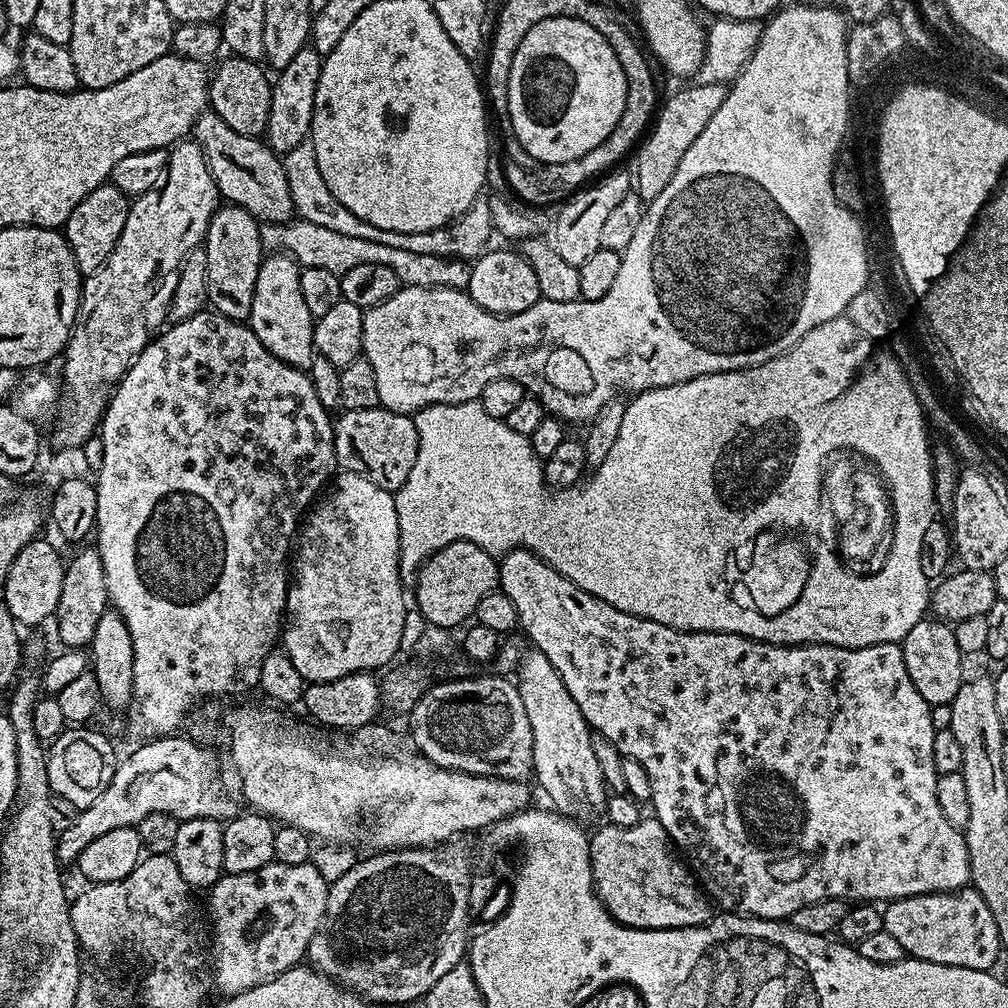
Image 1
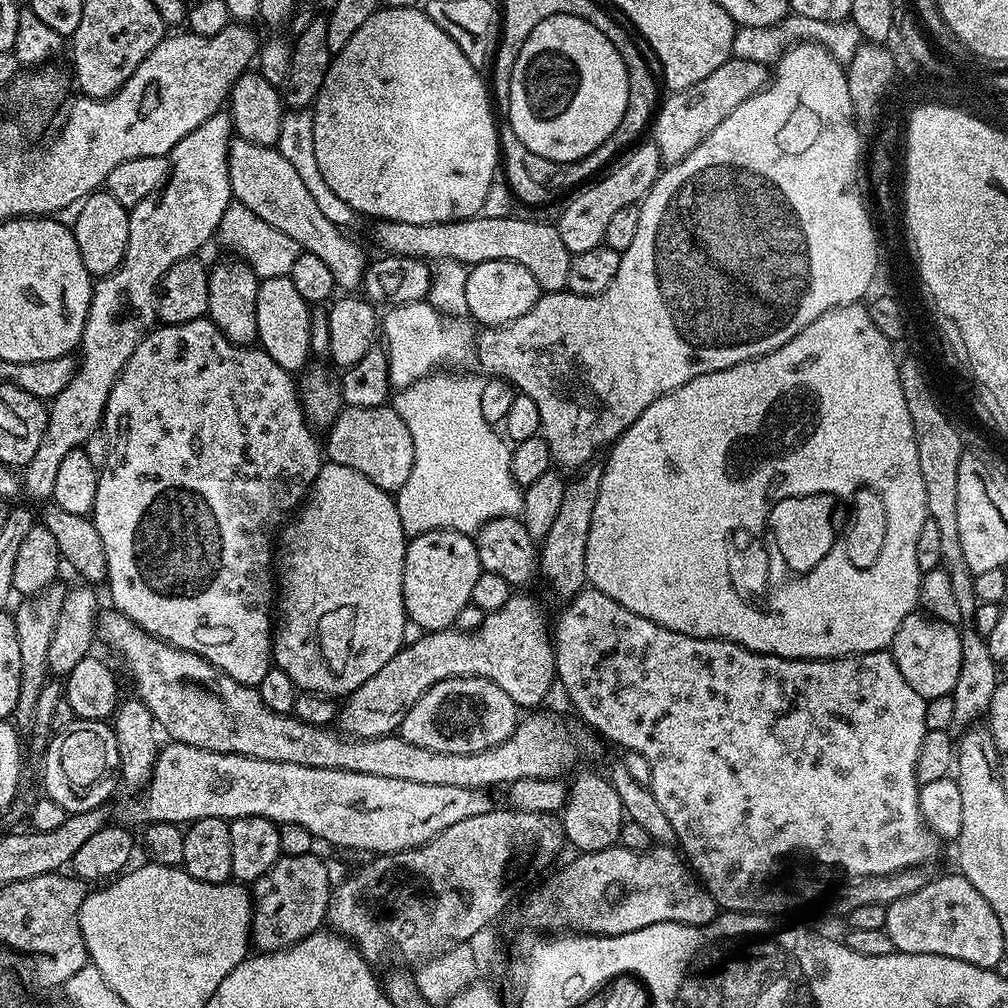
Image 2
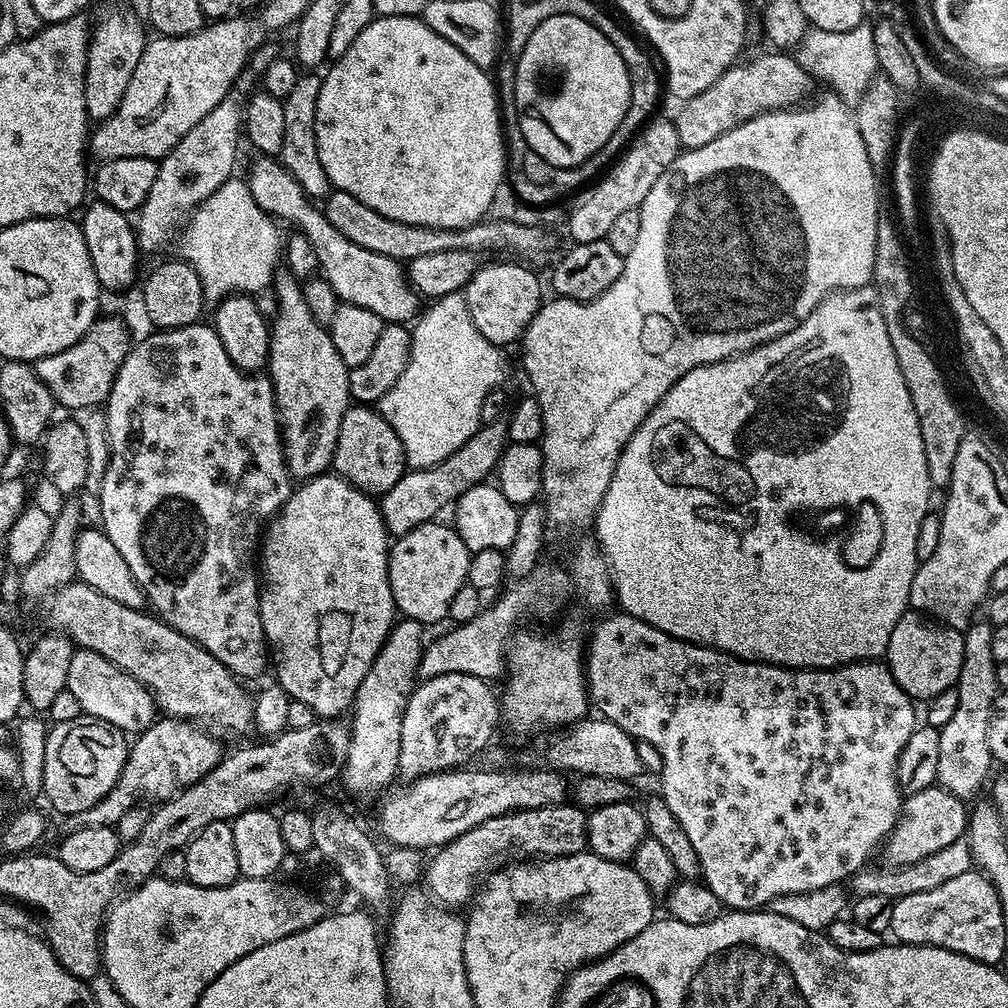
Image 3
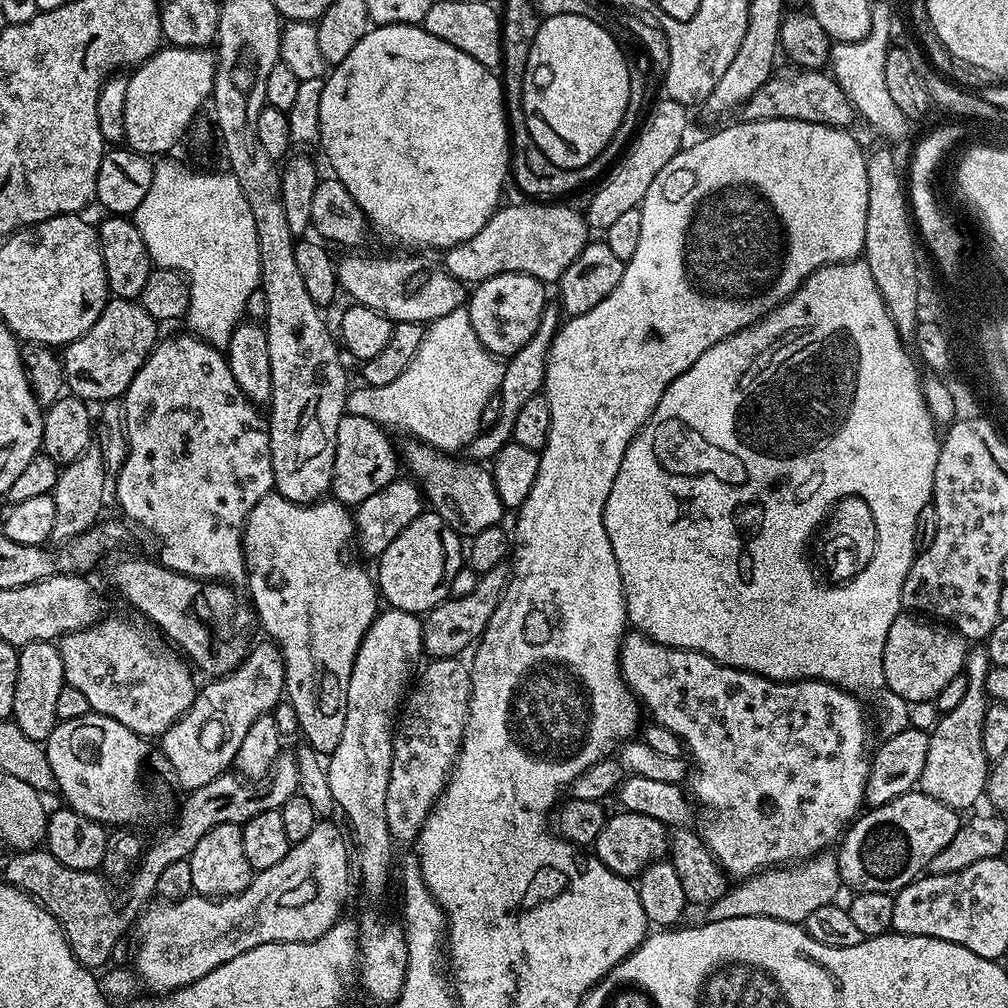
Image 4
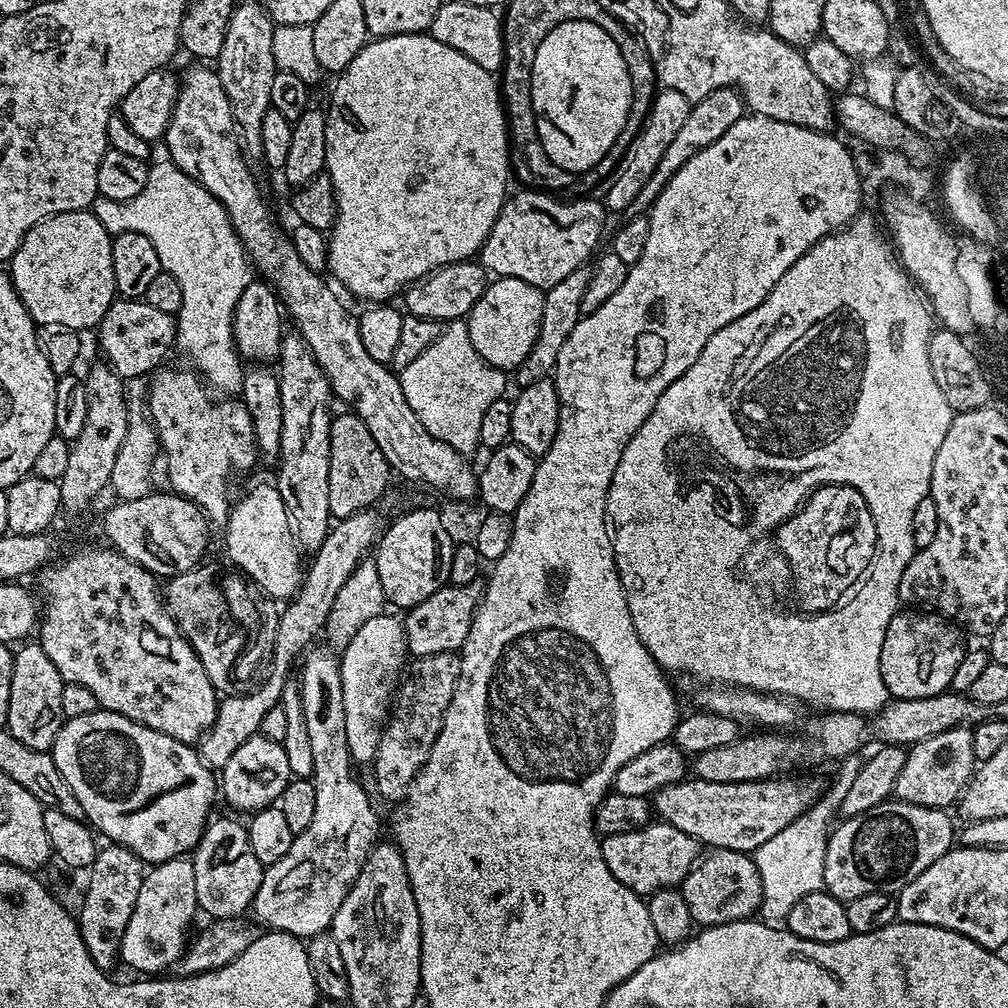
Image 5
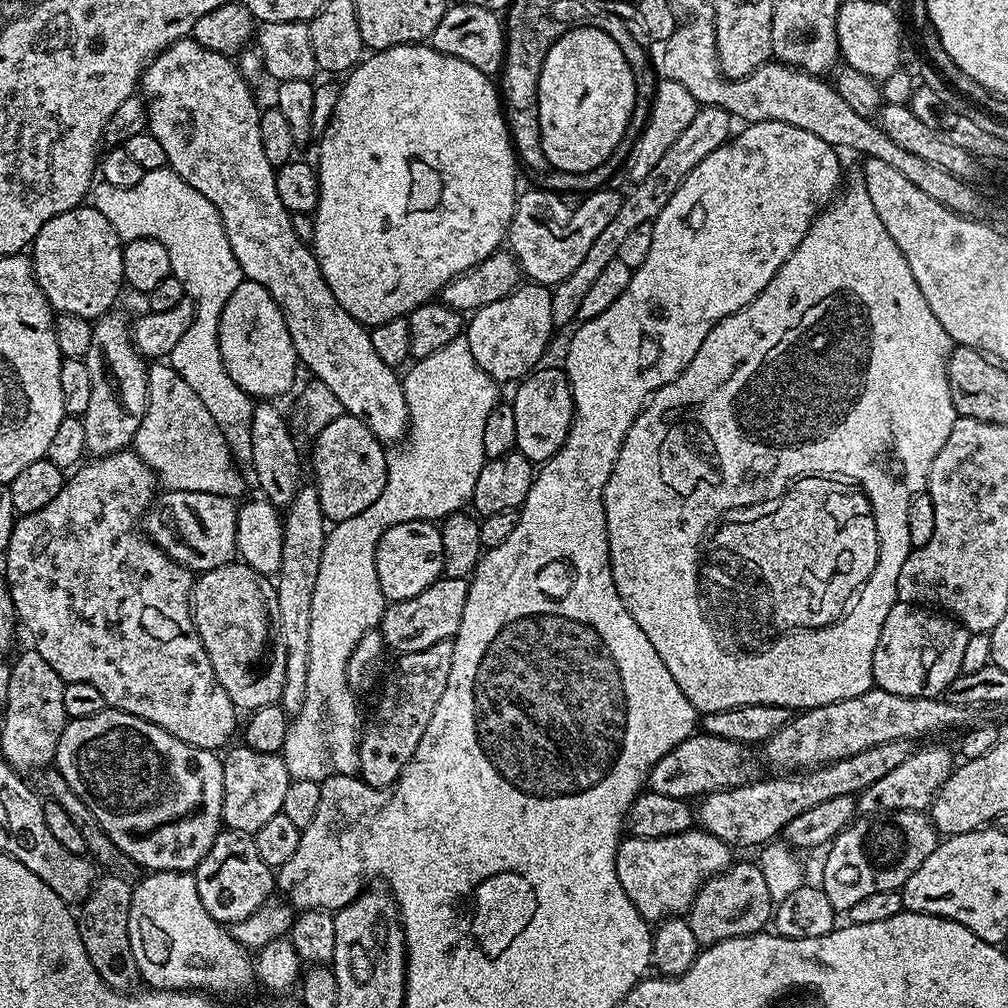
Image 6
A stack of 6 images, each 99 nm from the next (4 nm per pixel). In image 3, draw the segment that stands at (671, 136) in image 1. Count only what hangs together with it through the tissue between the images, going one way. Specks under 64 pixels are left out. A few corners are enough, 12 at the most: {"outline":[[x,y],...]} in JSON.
{"outline":[[795,55],[733,64],[679,105],[681,149],[809,99]]}

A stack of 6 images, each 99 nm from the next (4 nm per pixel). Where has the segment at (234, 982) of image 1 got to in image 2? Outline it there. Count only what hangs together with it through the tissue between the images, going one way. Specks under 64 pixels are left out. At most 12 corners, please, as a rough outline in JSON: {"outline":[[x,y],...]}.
{"outline":[[280,857],[251,885],[252,938],[281,952],[328,914],[328,868]]}

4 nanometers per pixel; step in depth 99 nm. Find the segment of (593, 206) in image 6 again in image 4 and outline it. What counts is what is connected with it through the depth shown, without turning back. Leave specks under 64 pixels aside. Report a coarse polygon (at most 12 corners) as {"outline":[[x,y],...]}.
{"outline":[[564,202],[505,203],[443,253],[466,286],[559,281],[590,242]]}

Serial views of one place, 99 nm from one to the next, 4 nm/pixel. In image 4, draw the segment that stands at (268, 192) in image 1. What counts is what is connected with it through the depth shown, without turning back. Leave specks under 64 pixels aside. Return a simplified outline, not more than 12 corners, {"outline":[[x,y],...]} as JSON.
{"outline":[[424,254],[344,256],[336,283],[387,320],[429,325],[466,285]]}

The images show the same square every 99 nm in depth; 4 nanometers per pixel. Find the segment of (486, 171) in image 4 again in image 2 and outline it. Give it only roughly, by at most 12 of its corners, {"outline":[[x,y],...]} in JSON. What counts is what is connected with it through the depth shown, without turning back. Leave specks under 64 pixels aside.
{"outline":[[381,7],[311,109],[353,212],[470,219],[502,160],[489,85]]}

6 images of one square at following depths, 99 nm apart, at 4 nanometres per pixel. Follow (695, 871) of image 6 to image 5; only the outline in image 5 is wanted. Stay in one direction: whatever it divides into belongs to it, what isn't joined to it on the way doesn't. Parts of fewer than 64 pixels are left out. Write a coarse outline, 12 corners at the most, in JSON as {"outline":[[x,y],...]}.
{"outline":[[663,822],[603,837],[610,874],[642,898],[683,884],[702,845]]}

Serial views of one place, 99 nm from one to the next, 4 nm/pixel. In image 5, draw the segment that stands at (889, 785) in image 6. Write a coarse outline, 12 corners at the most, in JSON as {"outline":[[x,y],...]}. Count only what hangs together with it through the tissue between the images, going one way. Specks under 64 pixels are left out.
{"outline":[[972,728],[911,745],[894,796],[951,809],[978,767]]}

